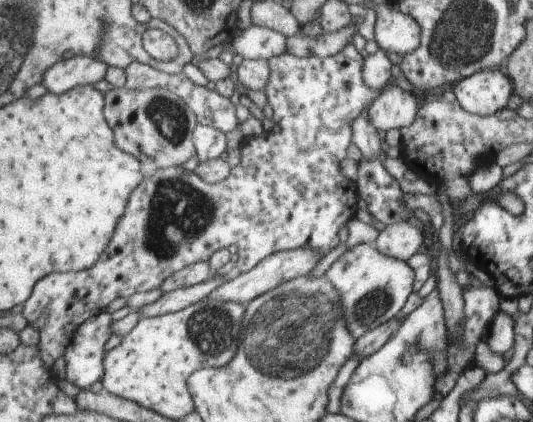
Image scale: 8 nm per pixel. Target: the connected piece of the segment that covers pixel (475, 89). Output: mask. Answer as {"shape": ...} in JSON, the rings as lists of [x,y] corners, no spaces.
{"shape":[[[480,70],[452,88],[461,108],[481,116],[495,114],[511,98],[511,82],[499,70]]]}

